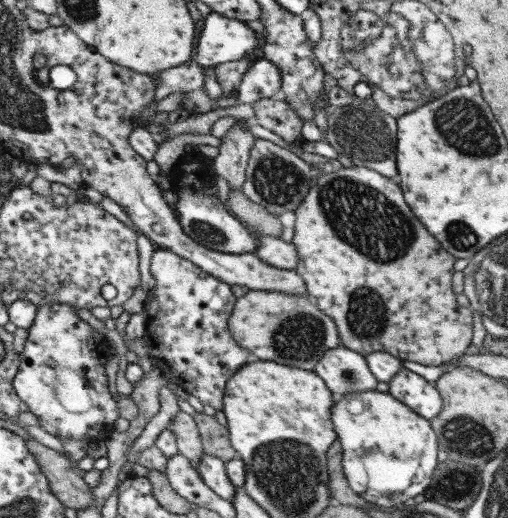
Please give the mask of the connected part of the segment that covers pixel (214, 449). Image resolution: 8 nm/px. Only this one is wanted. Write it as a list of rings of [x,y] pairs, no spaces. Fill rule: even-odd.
[[[195,412],[195,414],[192,414],[192,419],[196,421],[206,454],[220,457],[225,462],[239,457],[236,449],[231,444],[229,429],[224,427],[222,423],[218,423],[216,417],[210,417],[206,413]]]

